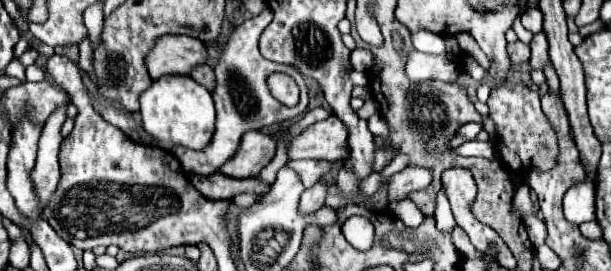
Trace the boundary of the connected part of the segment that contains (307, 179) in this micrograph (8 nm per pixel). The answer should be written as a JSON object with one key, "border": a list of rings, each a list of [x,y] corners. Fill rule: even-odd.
{"border":[[[314,159],[290,161],[288,165],[300,173],[300,179],[302,179],[302,183],[304,183],[306,189],[312,187],[314,183],[326,179],[328,173],[334,169],[334,163],[330,163],[330,161],[314,161]]]}

